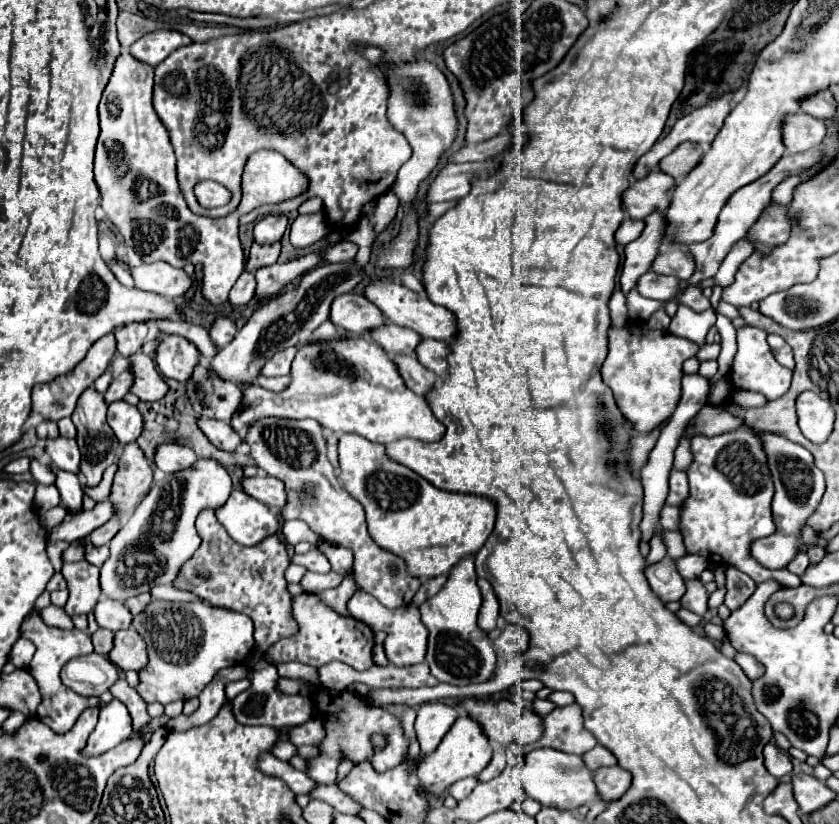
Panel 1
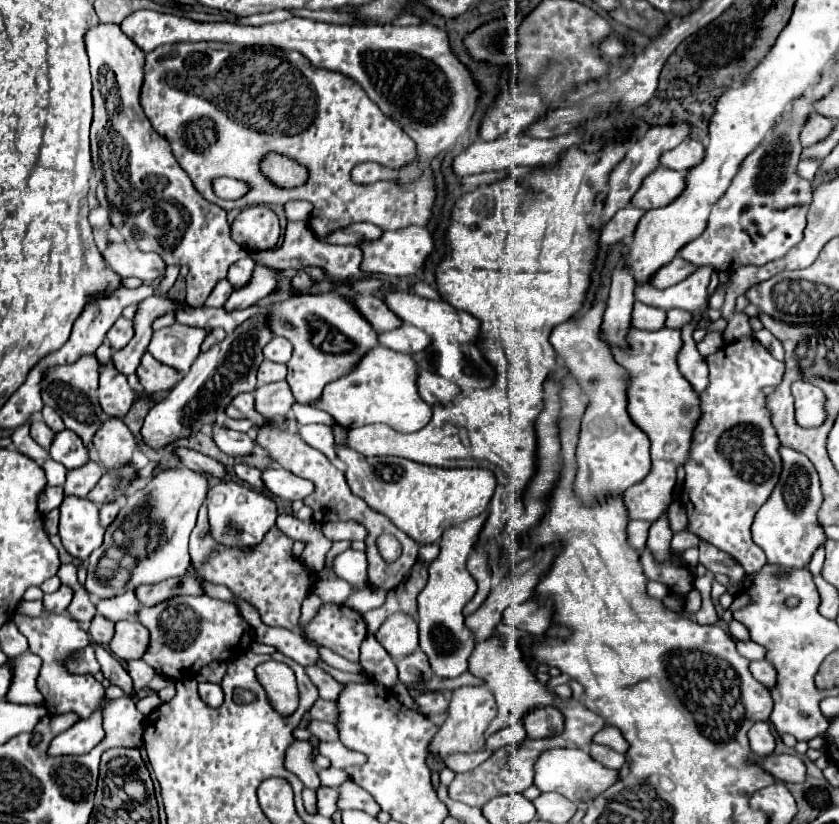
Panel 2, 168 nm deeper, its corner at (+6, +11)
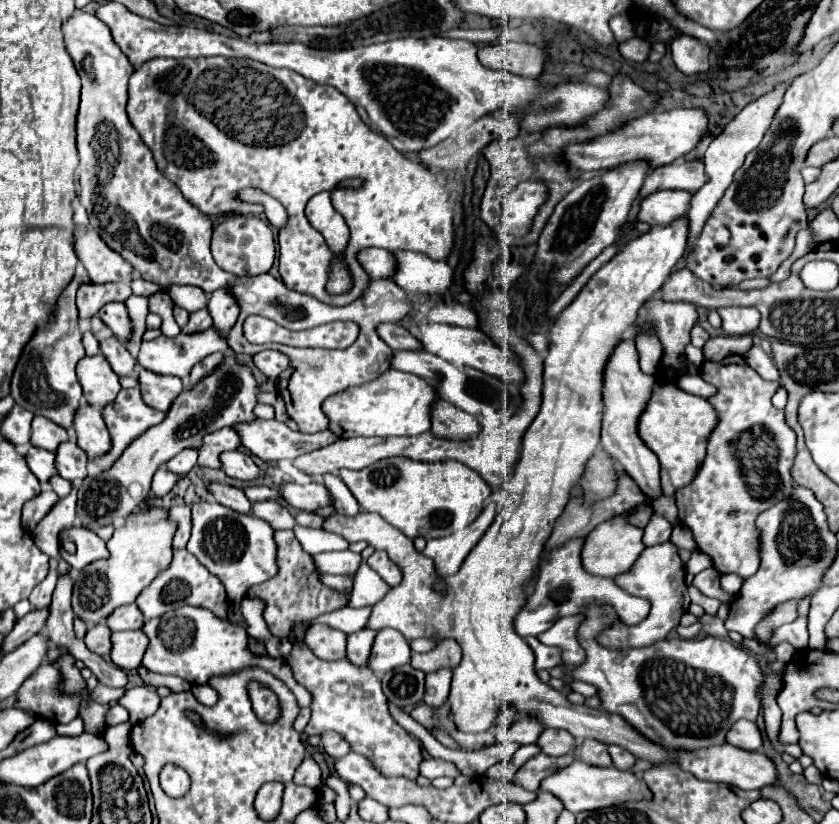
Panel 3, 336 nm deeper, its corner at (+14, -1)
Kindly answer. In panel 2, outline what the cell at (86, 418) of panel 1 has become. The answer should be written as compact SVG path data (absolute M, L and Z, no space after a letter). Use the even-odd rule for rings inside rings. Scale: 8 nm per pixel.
M88 354L78 358L74 364L66 364L66 366L54 366L48 368L44 372L42 378L42 402L50 408L54 408L60 418L64 420L66 428L76 432L86 446L90 446L90 440L98 428L98 424L106 418L106 414L102 412L100 404L98 404L98 368L100 362L96 358L96 354Z

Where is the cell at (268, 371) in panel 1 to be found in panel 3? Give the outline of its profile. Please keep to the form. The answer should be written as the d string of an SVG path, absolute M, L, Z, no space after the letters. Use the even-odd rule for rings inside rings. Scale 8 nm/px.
M262 350L254 356L254 366L268 378L278 378L288 368L288 358L278 350Z

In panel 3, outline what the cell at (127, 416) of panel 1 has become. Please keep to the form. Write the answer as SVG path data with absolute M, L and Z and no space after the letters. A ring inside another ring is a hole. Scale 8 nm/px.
M102 354L82 358L76 372L84 388L86 402L98 410L102 410L102 404L112 404L114 396L118 396L118 392L122 390L118 376L114 376L114 370Z

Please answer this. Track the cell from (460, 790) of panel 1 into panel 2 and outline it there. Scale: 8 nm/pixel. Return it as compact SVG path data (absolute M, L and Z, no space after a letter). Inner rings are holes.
M478 750L478 752L468 752L468 754L456 752L446 758L446 766L454 772L468 772L480 766L484 760L488 760L488 756L490 756L490 750Z

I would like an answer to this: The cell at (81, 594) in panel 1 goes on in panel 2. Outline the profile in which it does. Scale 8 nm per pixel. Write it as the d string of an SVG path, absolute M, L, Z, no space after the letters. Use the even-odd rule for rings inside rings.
M60 586L58 592L46 594L46 596L42 598L44 614L62 614L62 612L68 608L72 596L74 596L74 592L72 592L72 588L68 588L68 586Z

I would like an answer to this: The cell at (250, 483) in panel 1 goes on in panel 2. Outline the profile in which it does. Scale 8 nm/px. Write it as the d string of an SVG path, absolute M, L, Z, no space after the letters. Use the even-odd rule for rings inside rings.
M270 468L270 470L264 470L262 474L262 480L266 484L266 488L284 498L284 500L302 500L306 496L310 496L314 492L314 484L306 478L300 478L300 476L294 476L292 472L284 470L284 468Z

